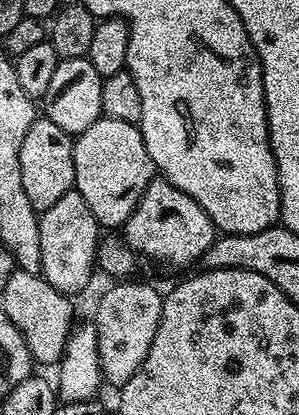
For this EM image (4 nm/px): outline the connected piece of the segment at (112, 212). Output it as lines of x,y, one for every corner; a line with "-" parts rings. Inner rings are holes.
102,118
76,136
73,142
75,191
83,194
83,202
91,206
98,225
117,230
125,225
135,210
143,190
155,179
151,154
143,142
140,127
131,122
-
117,228
117,229
113,229

